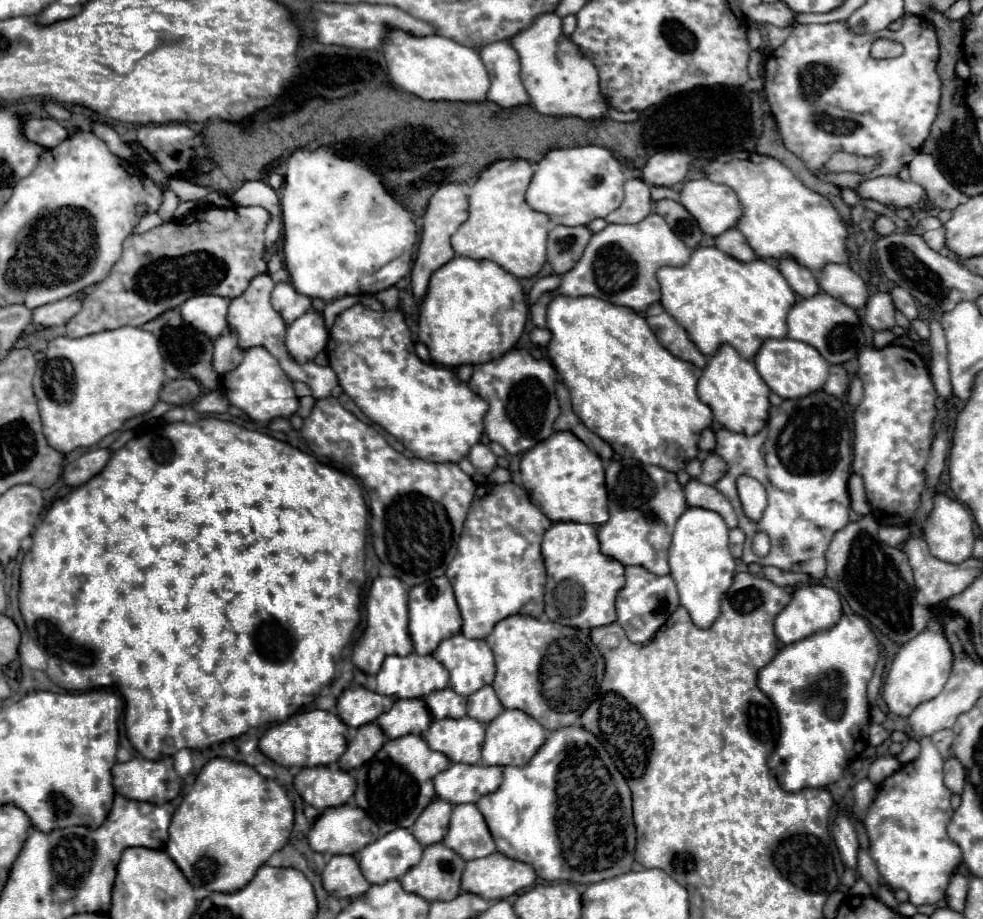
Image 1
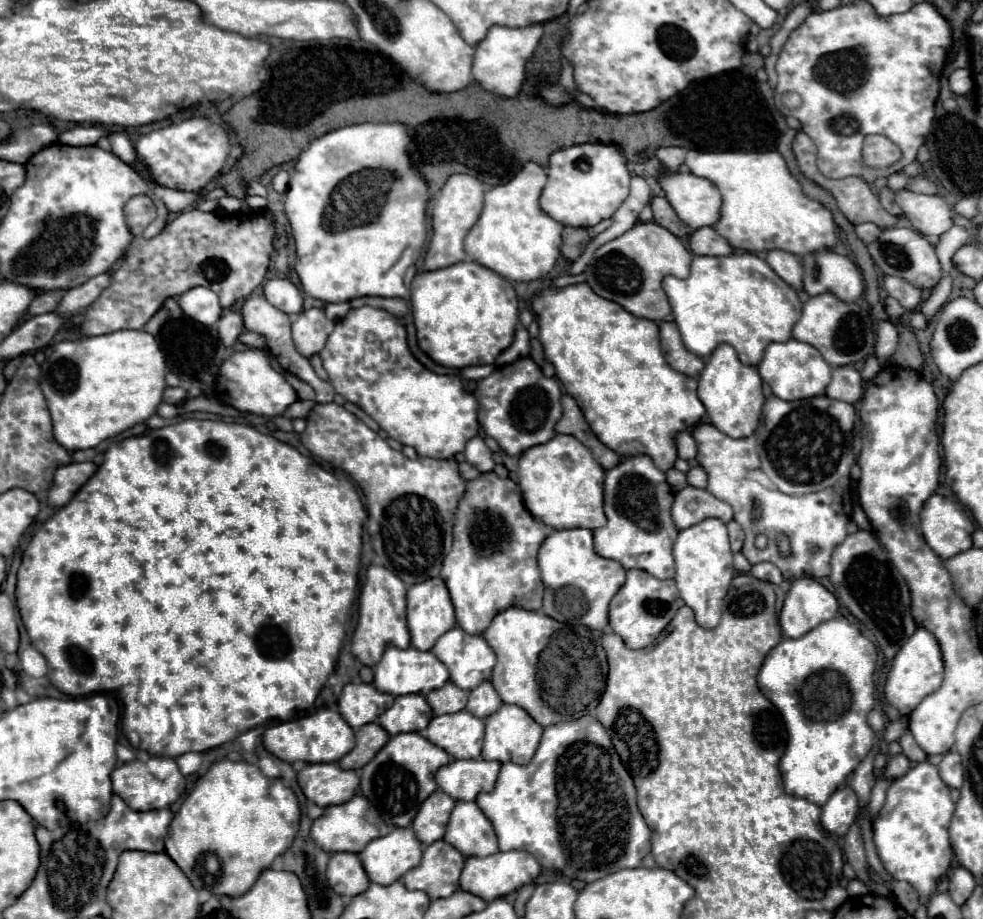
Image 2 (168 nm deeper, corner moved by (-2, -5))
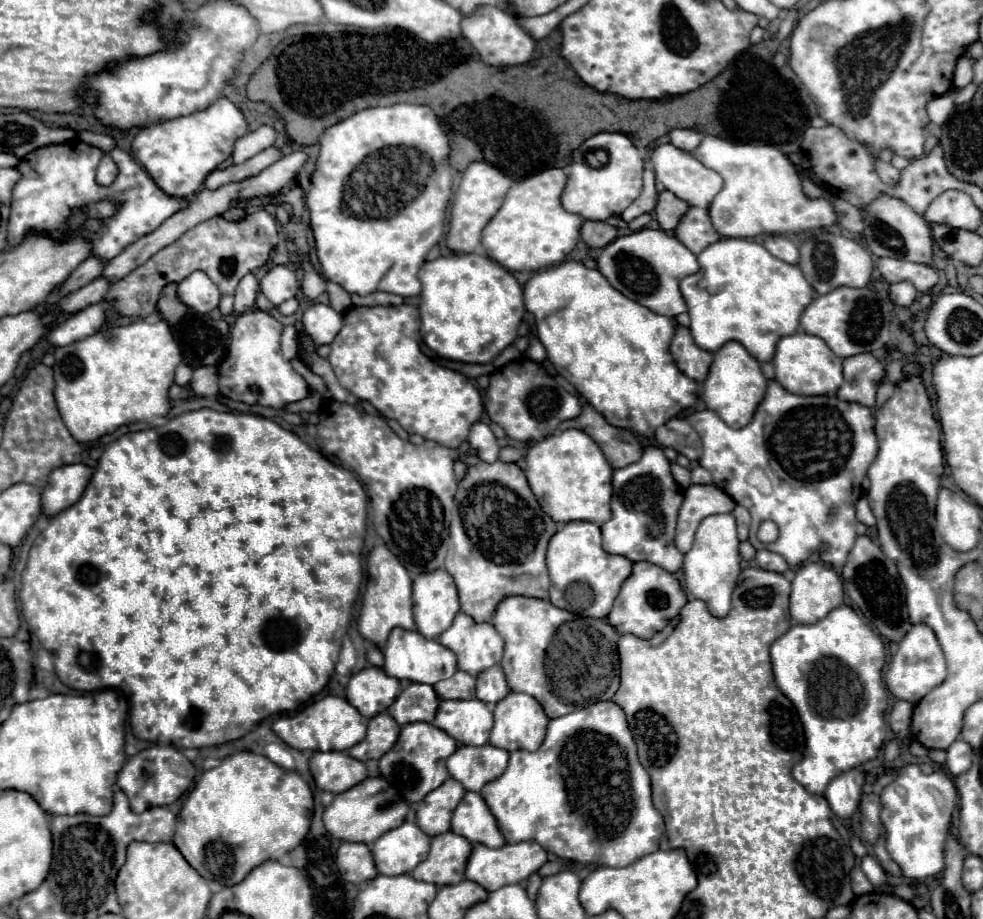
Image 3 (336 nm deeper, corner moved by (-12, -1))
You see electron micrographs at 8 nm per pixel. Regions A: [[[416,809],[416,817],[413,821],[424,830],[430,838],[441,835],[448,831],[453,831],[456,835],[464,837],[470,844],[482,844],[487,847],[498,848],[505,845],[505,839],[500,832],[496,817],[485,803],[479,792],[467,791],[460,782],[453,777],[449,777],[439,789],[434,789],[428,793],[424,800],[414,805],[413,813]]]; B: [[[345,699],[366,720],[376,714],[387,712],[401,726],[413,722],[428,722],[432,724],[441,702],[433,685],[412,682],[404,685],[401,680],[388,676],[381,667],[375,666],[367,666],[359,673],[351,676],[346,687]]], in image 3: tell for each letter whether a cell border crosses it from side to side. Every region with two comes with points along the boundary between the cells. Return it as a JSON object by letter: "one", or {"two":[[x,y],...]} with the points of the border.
{"A":{"two":[[467,792],[455,806],[450,821],[451,829]]},"B":{"two":[[404,685],[398,696],[387,707],[387,711]]}}

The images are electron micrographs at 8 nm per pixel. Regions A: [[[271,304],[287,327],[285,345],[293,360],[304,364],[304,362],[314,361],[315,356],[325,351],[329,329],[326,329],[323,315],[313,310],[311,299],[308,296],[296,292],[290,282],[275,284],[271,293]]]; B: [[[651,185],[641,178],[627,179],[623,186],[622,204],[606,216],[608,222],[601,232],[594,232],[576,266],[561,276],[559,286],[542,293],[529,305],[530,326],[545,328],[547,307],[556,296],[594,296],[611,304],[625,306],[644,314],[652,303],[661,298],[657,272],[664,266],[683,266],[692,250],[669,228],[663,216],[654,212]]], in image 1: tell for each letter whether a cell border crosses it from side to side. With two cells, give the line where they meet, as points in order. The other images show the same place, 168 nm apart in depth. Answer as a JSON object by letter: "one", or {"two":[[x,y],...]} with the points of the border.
{"A":{"two":[[312,309],[306,311],[286,326]]},"B":{"two":[[653,212],[636,223],[608,223]]}}

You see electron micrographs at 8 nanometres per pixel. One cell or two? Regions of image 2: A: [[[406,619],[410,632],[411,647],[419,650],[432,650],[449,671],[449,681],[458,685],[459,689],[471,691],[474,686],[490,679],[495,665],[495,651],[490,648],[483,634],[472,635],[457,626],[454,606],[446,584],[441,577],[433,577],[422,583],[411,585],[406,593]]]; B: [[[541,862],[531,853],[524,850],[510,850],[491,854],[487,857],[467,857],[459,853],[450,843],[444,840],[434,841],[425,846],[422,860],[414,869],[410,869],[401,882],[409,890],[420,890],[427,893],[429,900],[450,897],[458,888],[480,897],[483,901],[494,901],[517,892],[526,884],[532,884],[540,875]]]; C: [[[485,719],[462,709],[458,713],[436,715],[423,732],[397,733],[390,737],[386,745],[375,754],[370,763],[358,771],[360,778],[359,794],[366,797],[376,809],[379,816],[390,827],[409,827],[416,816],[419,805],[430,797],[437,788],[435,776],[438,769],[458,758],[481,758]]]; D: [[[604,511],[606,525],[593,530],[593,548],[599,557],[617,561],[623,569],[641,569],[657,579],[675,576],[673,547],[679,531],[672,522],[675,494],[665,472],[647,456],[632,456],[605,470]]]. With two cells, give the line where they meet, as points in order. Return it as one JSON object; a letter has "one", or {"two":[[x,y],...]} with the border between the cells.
{"A":{"two":[[457,626],[446,630],[433,643],[431,649]]},"B":{"two":[[465,858],[459,874],[459,887]]},"C":{"two":[[422,733],[430,741],[441,746],[452,758]]},"D":"one"}

